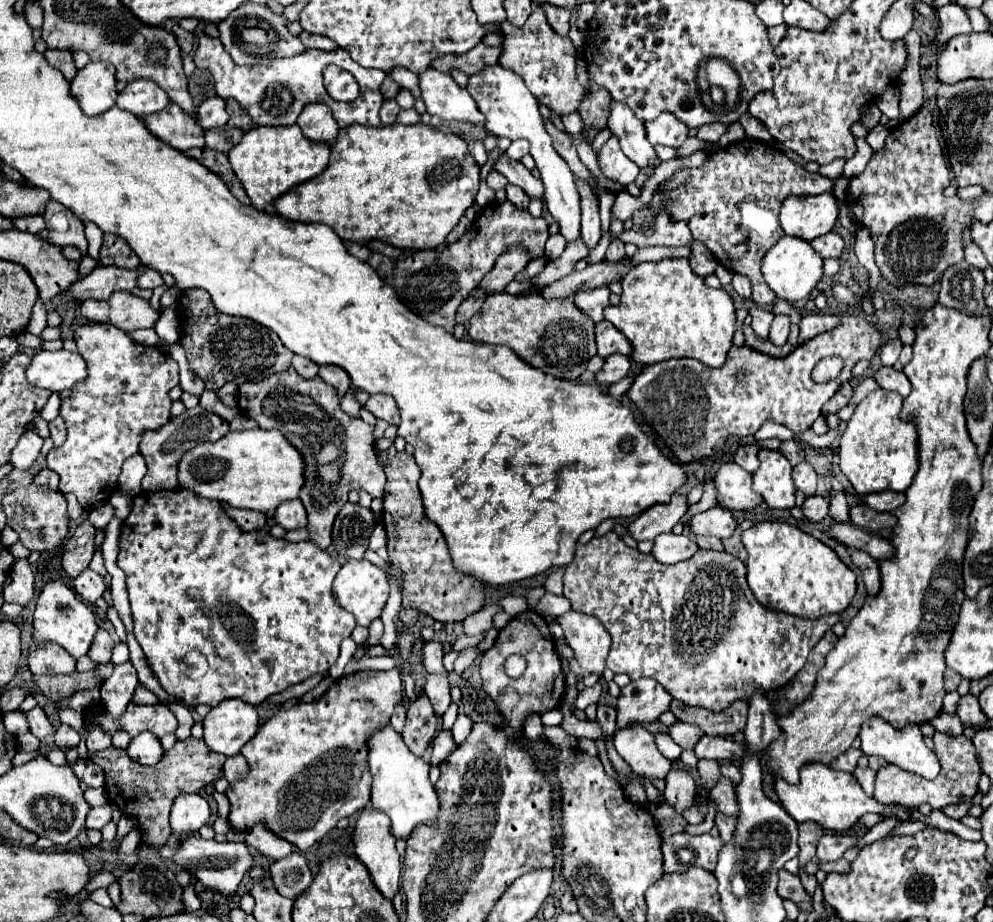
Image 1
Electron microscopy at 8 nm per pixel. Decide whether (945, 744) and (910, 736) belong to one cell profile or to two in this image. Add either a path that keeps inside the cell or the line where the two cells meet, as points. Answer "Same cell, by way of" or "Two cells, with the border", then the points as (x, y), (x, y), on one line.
Two cells, with the border (888, 764), (896, 765), (898, 768), (925, 779), (933, 780), (940, 773), (940, 763), (933, 751)

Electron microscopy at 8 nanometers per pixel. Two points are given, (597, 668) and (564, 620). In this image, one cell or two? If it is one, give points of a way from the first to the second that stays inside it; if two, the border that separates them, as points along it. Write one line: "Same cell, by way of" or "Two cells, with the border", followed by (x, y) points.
Same cell, by way of (582, 636)

